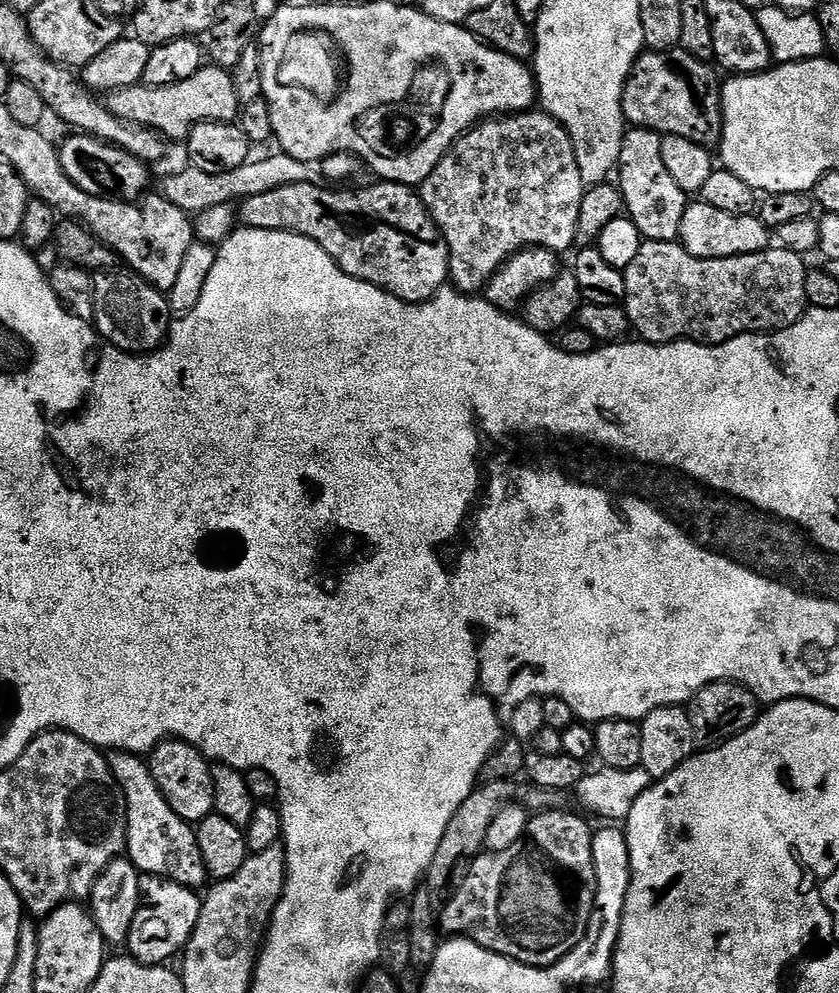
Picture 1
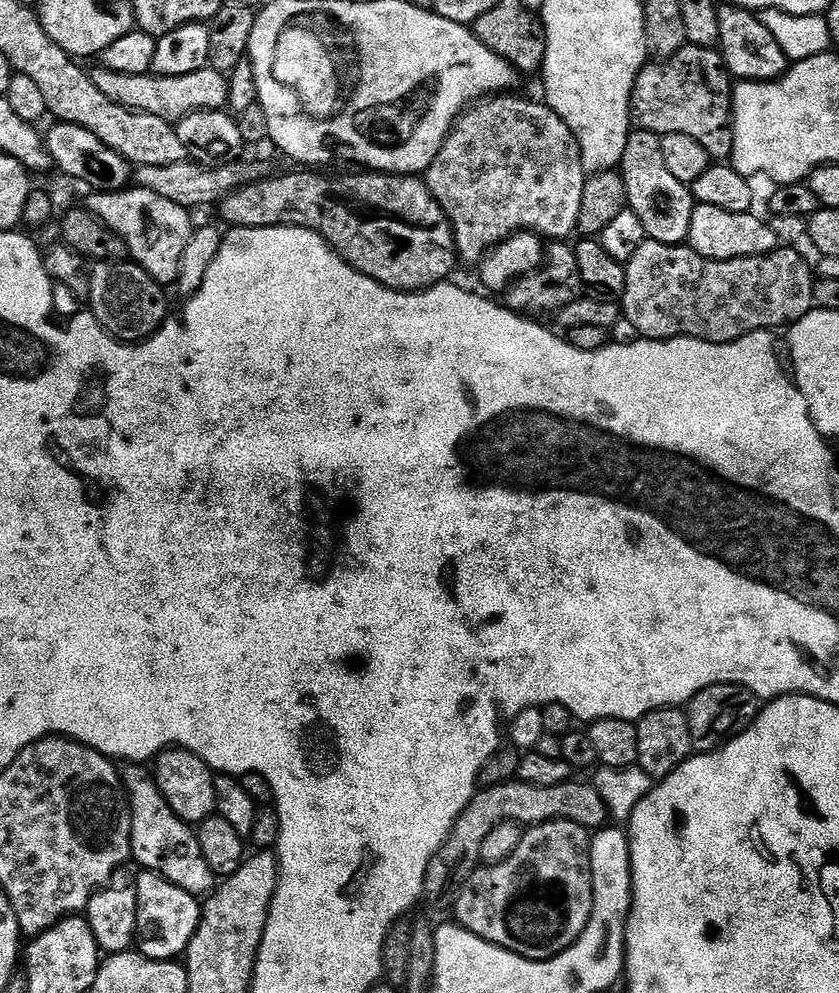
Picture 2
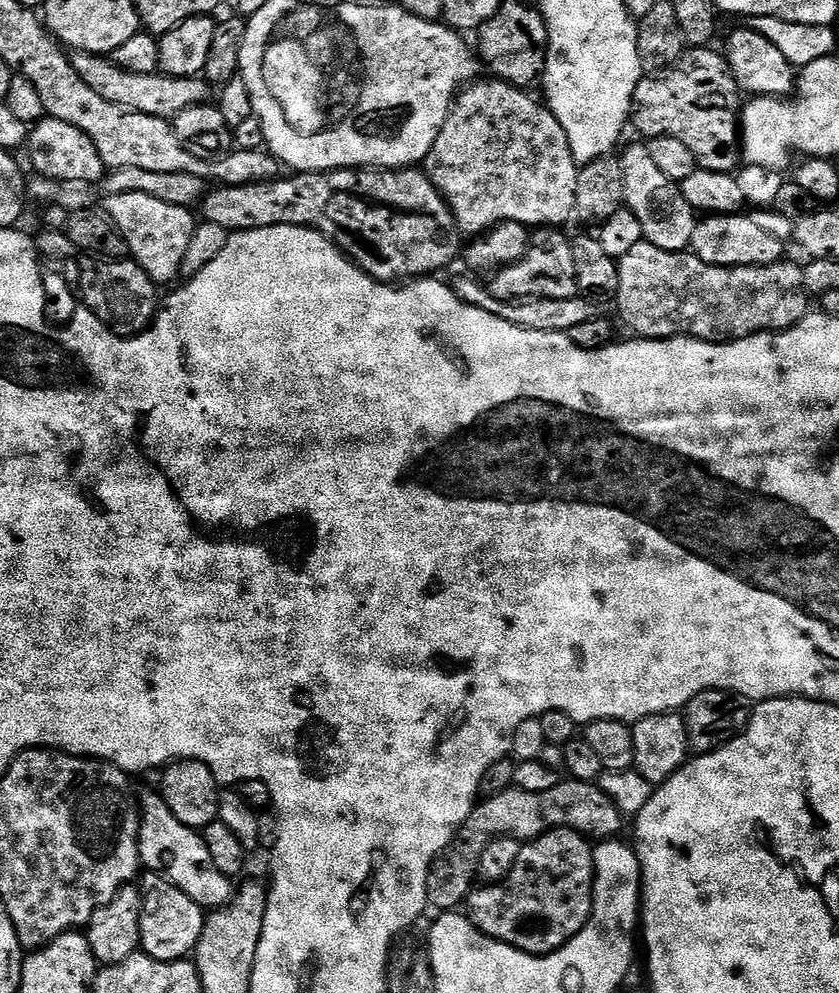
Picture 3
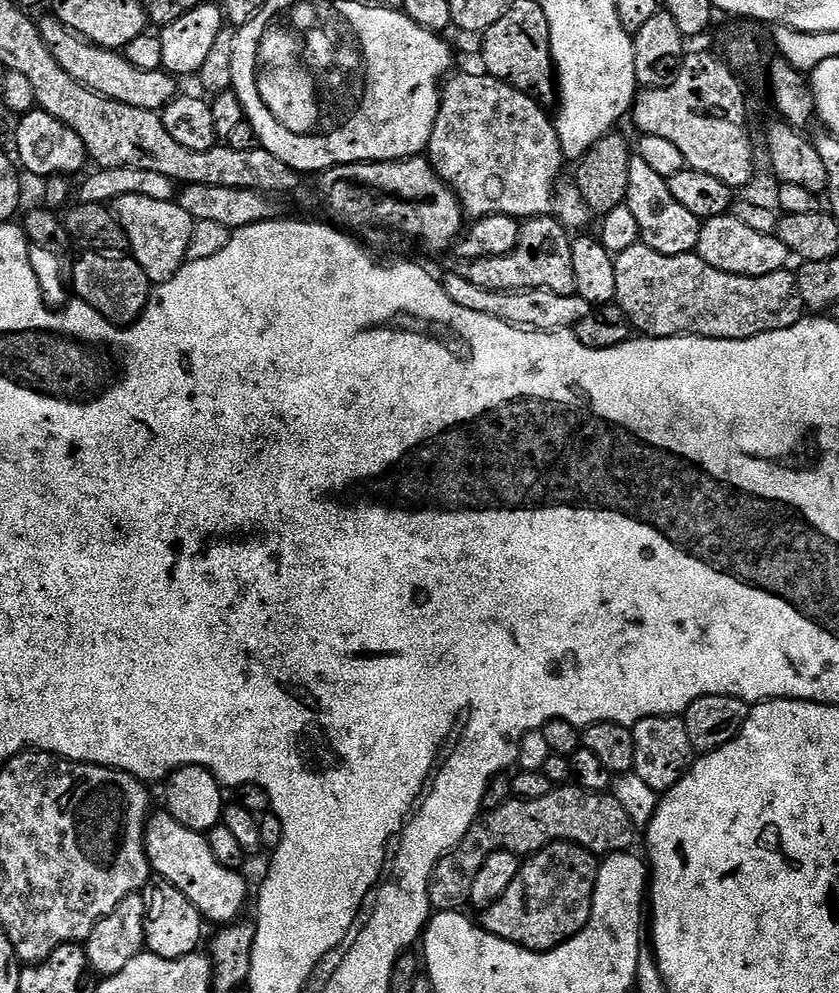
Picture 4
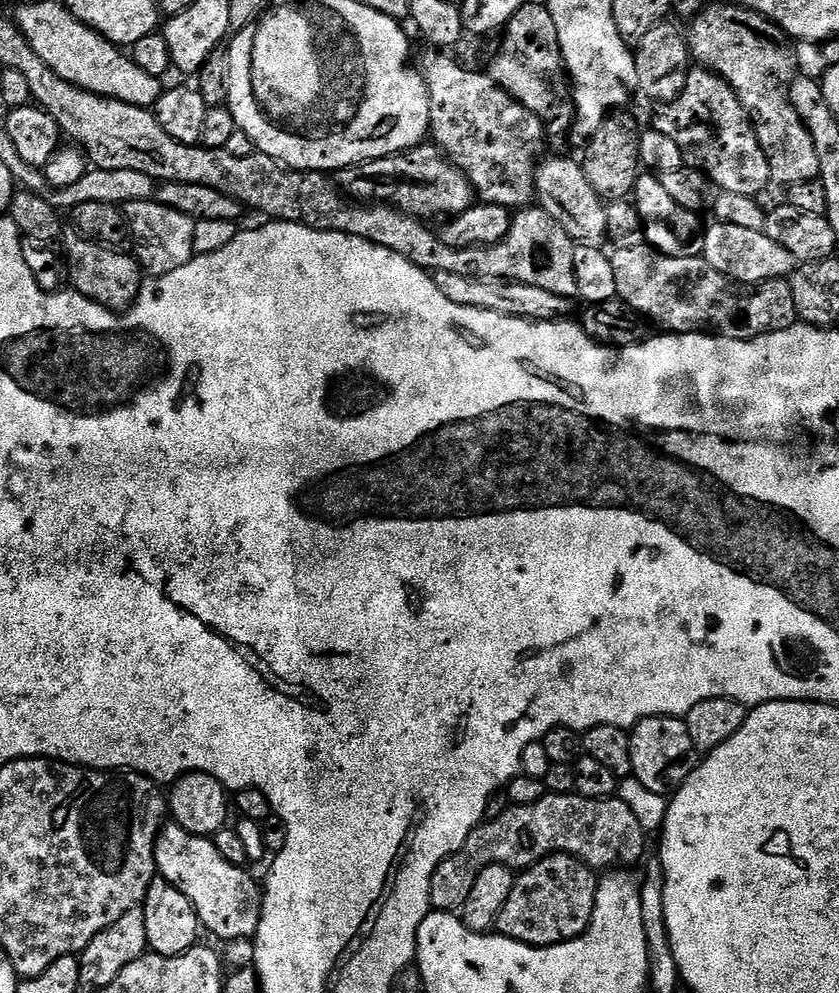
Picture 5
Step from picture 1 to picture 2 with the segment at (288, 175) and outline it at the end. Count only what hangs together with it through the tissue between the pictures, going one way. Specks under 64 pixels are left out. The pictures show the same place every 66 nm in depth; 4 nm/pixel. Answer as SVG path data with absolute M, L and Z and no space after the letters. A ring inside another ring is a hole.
M185 159L170 166L146 166L137 167L134 172L134 180L137 185L146 190L154 190L158 198L167 198L170 202L175 202L178 206L189 210L196 208L208 208L219 205L231 192L237 192L239 188L244 188L248 184L255 183L256 180L263 180L266 171L260 164L244 164L237 162L234 164L223 164L220 168L204 168L201 164L194 164L191 160Z

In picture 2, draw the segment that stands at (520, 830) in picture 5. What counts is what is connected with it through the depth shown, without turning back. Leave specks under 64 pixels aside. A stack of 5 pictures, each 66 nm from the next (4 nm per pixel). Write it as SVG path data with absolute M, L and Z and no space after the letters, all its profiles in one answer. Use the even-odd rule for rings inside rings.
M513 782L513 784L496 784L493 788L481 787L470 803L464 807L456 820L452 833L431 860L424 879L423 899L428 900L432 908L451 909L458 889L468 879L474 865L479 861L482 842L490 830L499 824L519 824L531 826L550 822L551 820L569 820L578 822L578 826L589 830L599 830L609 823L606 802L591 784L569 782L562 786L530 786Z

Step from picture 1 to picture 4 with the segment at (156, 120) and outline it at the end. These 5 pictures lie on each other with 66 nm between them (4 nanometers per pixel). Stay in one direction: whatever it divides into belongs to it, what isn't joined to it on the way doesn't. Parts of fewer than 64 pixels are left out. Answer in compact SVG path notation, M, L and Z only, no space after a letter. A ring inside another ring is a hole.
M51 14L45 16L45 20L41 19L38 24L42 42L46 42L50 54L54 54L54 62L58 62L58 66L62 66L62 70L66 70L66 74L70 74L70 78L74 78L82 86L114 102L122 102L126 106L151 112L160 112L171 100L176 99L177 77L159 68L146 70L134 66L134 62L130 62L123 51L99 48L96 44L89 44L84 37L70 31L55 16Z

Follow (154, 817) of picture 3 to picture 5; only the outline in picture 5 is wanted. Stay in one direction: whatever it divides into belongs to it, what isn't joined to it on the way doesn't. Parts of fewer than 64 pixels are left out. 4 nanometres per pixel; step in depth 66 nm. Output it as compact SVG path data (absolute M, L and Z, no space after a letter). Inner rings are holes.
M165 823L156 836L156 871L159 879L170 882L172 888L177 888L186 894L186 898L190 898L205 933L213 932L220 940L251 941L255 937L260 925L261 885L248 873L247 867L226 862L209 837L195 836L182 830L182 826Z

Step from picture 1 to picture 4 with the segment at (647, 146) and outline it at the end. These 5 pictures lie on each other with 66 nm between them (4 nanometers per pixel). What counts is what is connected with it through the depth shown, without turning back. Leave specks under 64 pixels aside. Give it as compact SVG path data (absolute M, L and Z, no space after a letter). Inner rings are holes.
M639 154L633 155L629 162L630 178L626 203L628 209L634 213L635 220L640 227L640 238L643 244L658 250L658 254L686 254L695 253L698 242L700 241L701 220L674 194L670 194L667 179L662 174L654 174L653 168L644 162Z

